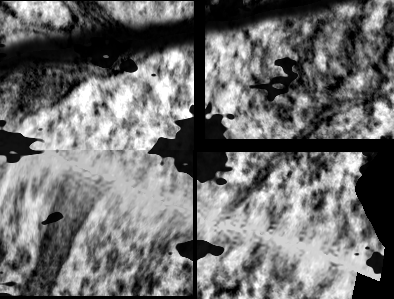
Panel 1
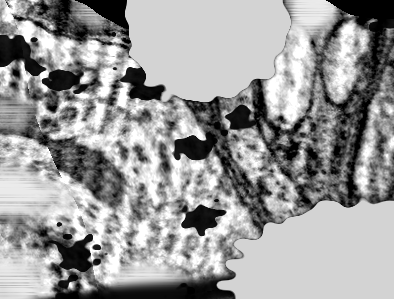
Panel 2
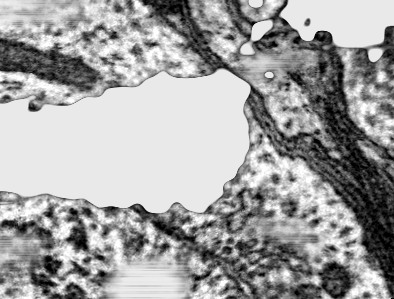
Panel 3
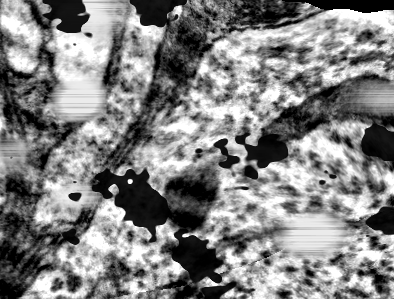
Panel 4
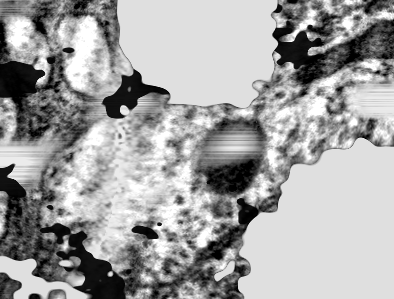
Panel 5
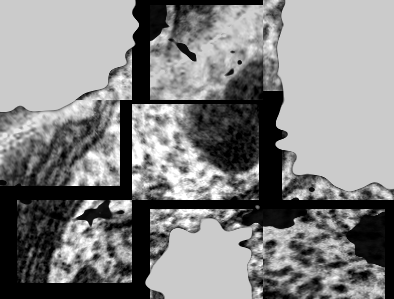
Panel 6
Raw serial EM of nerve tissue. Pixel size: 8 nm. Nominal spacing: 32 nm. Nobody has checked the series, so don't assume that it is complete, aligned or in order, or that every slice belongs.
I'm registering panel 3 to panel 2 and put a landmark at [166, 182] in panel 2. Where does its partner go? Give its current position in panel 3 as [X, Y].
[143, 69]

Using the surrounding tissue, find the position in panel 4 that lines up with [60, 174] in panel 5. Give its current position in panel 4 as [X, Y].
[55, 173]

